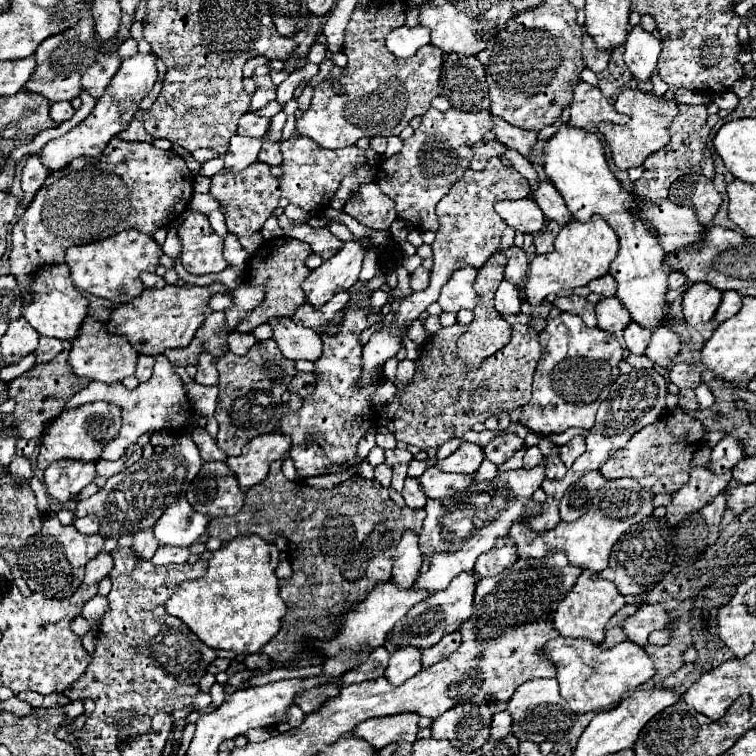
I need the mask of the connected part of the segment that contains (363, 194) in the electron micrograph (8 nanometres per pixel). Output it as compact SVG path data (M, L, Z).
M372 182L360 186L360 196L350 198L344 204L344 212L372 230L388 230L390 224L398 218L394 200L384 196L378 184Z

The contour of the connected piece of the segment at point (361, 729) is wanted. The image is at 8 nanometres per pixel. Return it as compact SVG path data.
M408 712L402 714L402 716L386 716L386 718L364 720L350 734L366 740L374 750L380 750L390 742L416 740L418 720L420 720L420 716L408 714Z

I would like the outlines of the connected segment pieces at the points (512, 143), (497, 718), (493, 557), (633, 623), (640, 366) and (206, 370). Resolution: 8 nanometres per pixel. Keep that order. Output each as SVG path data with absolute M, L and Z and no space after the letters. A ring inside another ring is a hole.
M494 116L494 132L496 132L496 138L498 138L504 146L514 148L514 150L520 152L524 158L530 158L530 152L532 152L532 148L534 148L536 142L538 142L538 132L516 128L516 126L512 126L512 124L508 124L506 120L496 118L496 116Z
M504 710L504 712L498 712L498 714L494 714L494 718L492 718L492 738L494 740L498 740L498 738L504 738L506 734L510 734L510 728L512 728L512 716L510 716L510 712L508 710Z
M502 538L498 540L496 548L490 550L486 556L478 558L478 564L474 566L474 574L476 578L486 578L486 576L496 576L502 570L510 568L512 562L516 562L518 552L516 552L516 544L512 538Z
M642 606L632 618L626 618L624 630L628 634L628 640L634 640L636 644L646 644L650 632L672 628L674 616L666 612L662 606Z
M630 354L628 358L628 364L632 366L632 368L636 368L636 370L644 370L644 368L652 368L654 366L654 362L648 358L648 356L634 356L634 354Z
M204 352L204 356L198 362L196 382L204 384L204 386L216 386L218 384L218 370L216 370L216 358L214 356Z

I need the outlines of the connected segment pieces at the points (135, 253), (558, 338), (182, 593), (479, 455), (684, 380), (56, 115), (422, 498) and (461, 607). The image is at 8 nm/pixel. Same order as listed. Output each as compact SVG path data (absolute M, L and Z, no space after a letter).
M124 230L110 238L90 242L84 246L72 246L66 250L66 264L70 268L70 278L78 290L112 300L114 304L126 304L140 296L144 290L140 282L140 272L154 272L160 264L162 246L148 234L140 230Z
M566 312L548 320L548 326L540 332L540 340L544 340L544 346L542 346L542 356L534 372L534 384L532 384L534 392L532 392L530 404L522 408L520 422L528 426L532 432L544 434L544 436L562 434L568 428L588 428L590 430L594 426L598 404L606 400L610 386L620 376L618 364L624 358L624 350L620 342L610 332L604 332L600 328L588 328L580 316L566 314Z
M242 536L242 540L226 542L208 562L208 570L200 580L186 580L166 602L166 612L180 618L208 648L232 650L236 654L254 654L262 650L280 630L280 618L286 614L286 604L278 594L278 548L260 536Z
M464 442L452 456L440 460L436 466L442 472L458 472L458 474L472 474L480 468L484 460L484 452L480 446L476 444L468 444Z
M674 364L668 372L668 378L672 384L676 384L678 388L696 388L702 382L700 370L692 364Z
M54 102L54 104L50 106L50 118L52 118L54 122L58 122L58 124L70 120L72 114L74 114L74 108L72 108L70 102Z
M406 478L402 496L406 500L406 506L410 506L410 508L424 508L424 504L428 500L426 494L422 492L422 486L420 486L418 478Z
M464 572L458 578L454 578L450 582L448 588L444 588L442 592L436 592L434 596L426 598L424 602L416 604L388 634L388 638L392 640L392 644L396 648L402 646L414 646L414 648L430 648L434 644L440 642L442 636L456 632L462 622L466 622L470 618L472 612L472 596L474 596L474 588L476 588L476 580L472 572Z

